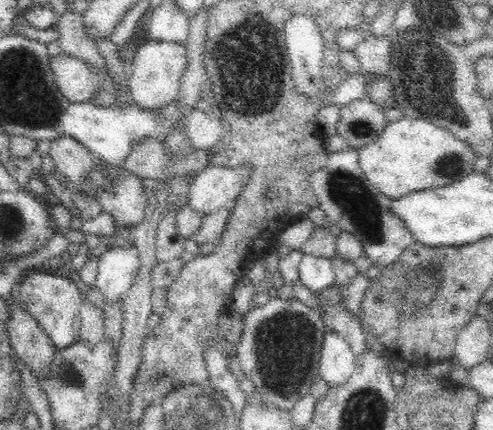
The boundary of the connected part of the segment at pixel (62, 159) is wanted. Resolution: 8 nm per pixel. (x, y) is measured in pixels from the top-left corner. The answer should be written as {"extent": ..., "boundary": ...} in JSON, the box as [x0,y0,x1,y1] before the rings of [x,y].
{"extent":[49,137,96,196],"boundary":[[[61,137],[50,141],[49,156],[56,166],[55,170],[63,174],[70,183],[74,193],[85,192],[94,196],[95,190],[89,190],[86,180],[92,172],[92,162],[96,159],[83,144],[71,137]]]}

